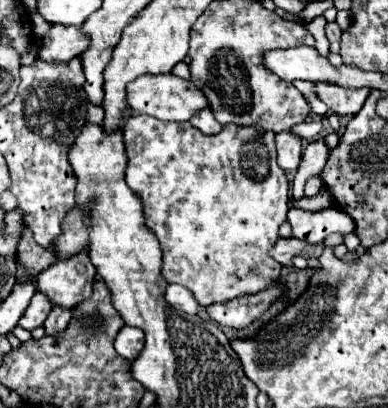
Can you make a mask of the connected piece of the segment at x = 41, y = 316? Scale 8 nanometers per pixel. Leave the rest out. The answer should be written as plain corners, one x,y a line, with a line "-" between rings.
39,290
33,294
31,304
27,306
23,318
19,320
19,326
23,326
25,330
33,330
37,326
41,326
47,318
47,314
51,312
51,302
47,302
47,298
43,298
43,294
39,294

